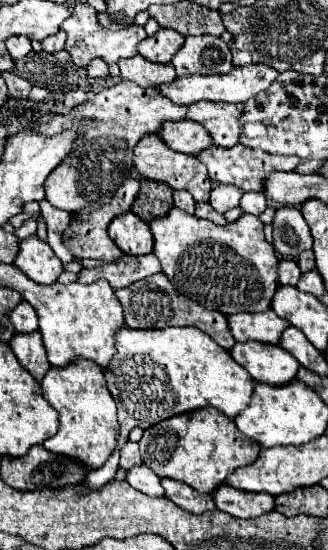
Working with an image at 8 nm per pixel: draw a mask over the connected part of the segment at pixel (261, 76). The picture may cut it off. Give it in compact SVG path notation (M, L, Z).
M252 65L252 67L234 67L234 71L230 71L228 75L186 75L186 77L178 77L172 83L160 85L162 95L166 95L170 101L174 103L182 103L182 105L190 105L196 101L224 101L224 103L246 103L248 99L256 97L258 93L264 93L272 81L278 77L278 71L272 71L272 67L264 67L264 65Z

